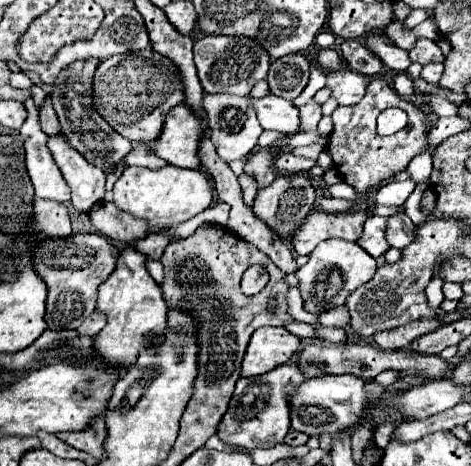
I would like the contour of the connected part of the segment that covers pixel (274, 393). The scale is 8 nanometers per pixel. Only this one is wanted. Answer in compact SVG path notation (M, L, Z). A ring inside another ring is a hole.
M297 363L279 365L267 375L257 377L241 377L237 381L235 393L231 397L229 409L217 425L217 435L231 449L257 449L257 447L275 447L283 443L283 437L289 433L289 403L285 397L287 385L299 385L303 381L303 373Z

